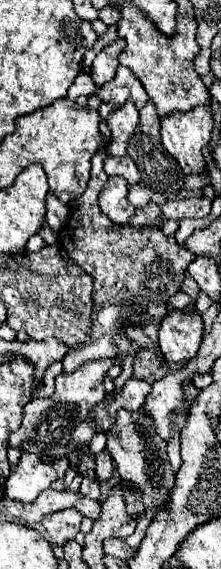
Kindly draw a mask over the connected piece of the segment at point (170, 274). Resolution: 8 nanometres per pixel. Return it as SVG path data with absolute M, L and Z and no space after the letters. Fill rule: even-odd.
M101 147L93 159L91 159L91 179L87 183L87 191L75 201L79 203L77 209L71 209L69 215L69 223L65 229L59 231L59 241L65 247L65 251L69 253L69 257L73 257L73 261L81 267L87 269L89 275L93 275L95 279L95 309L93 309L93 339L89 339L89 345L81 345L81 349L77 351L69 351L63 359L63 371L71 373L73 369L77 369L79 365L83 365L85 361L91 361L95 357L123 357L129 353L133 341L127 339L123 335L123 329L127 325L135 325L135 327L143 327L143 325L159 325L161 319L167 315L167 303L169 297L173 297L177 291L181 291L183 279L185 279L185 271L189 267L189 263L195 259L191 251L187 251L185 247L181 247L175 241L175 235L165 237L165 233L161 231L161 223L163 223L163 215L159 205L151 203L149 207L137 209L137 213L131 219L131 225L123 225L117 227L115 223L109 221L109 217L99 209L99 193L105 187L107 175L103 171L103 161L107 157L107 147ZM131 305L141 305L143 311L135 311Z

